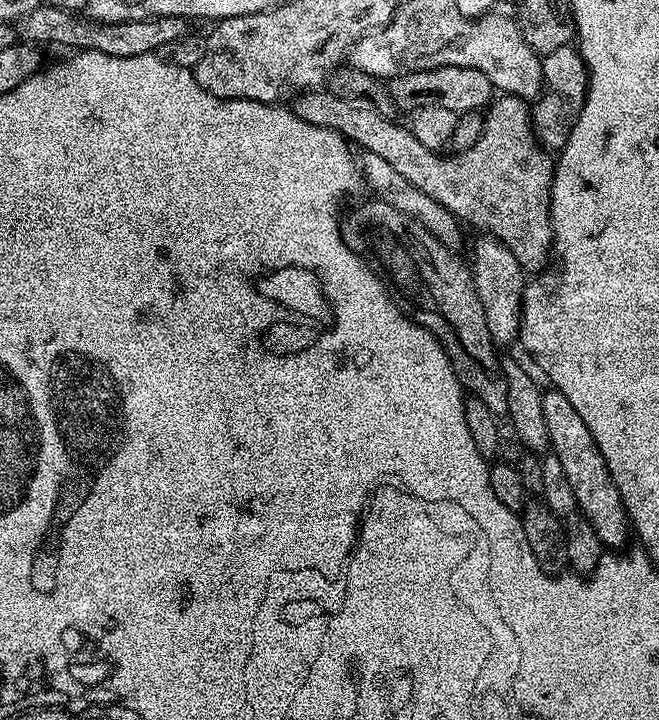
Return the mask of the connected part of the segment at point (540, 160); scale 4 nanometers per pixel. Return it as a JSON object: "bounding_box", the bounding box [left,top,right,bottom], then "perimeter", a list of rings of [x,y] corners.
{"bounding_box":[290,90,554,274],"perimeter":[[[309,90],[301,92],[291,101],[290,107],[298,118],[310,122],[314,126],[322,126],[334,130],[337,134],[351,142],[357,149],[365,153],[378,154],[385,162],[390,162],[398,174],[404,175],[422,194],[430,194],[434,202],[447,208],[457,220],[465,225],[473,224],[481,228],[481,233],[502,241],[506,250],[518,258],[525,273],[539,274],[548,267],[552,255],[552,175],[554,160],[536,139],[532,126],[530,104],[525,97],[511,94],[500,94],[493,99],[486,109],[488,117],[484,120],[484,129],[480,137],[465,150],[461,156],[453,160],[443,160],[440,152],[431,152],[418,138],[414,138],[411,127],[395,124],[387,120],[383,111],[371,106],[351,104],[346,98],[338,98],[331,90]]]}

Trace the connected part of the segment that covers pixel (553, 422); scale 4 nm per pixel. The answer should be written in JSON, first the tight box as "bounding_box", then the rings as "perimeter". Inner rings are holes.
{"bounding_box":[542,390,630,549],"perimeter":[[[555,390],[545,391],[542,411],[546,413],[546,430],[550,430],[551,455],[562,462],[562,470],[574,489],[579,515],[587,518],[590,526],[594,526],[594,534],[598,534],[605,549],[623,549],[630,537],[630,521],[624,509],[622,494],[618,494],[618,486],[614,486],[614,478],[606,466],[606,458],[602,458],[602,450],[598,450],[598,442],[594,442],[586,422],[582,422],[578,410],[574,410],[566,394]]]}

